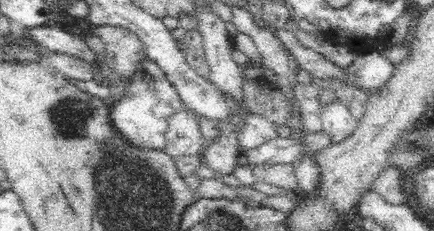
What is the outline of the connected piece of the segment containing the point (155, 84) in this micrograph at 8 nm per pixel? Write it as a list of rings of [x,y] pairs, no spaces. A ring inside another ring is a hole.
[[[141,59],[138,69],[129,78],[124,95],[118,101],[110,103],[109,122],[111,127],[121,132],[127,142],[140,149],[165,150],[168,121],[178,111],[182,110],[183,103],[173,84],[162,73],[160,67],[151,59]]]

